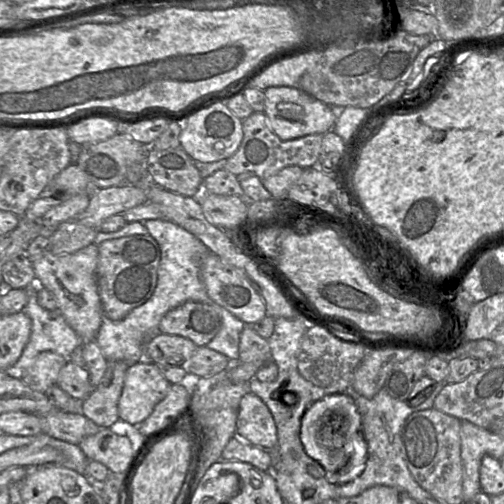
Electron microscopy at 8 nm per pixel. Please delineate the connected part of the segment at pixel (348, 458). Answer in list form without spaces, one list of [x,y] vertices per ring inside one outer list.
[[[328,394],[312,403],[301,419],[300,439],[308,456],[324,468],[329,483],[348,483],[365,469],[368,444],[362,433],[361,415],[351,396]]]

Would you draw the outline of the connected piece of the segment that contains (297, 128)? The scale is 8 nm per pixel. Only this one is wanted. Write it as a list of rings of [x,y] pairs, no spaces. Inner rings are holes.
[[[289,86],[269,87],[265,91],[265,109],[268,124],[283,140],[299,138],[309,134],[324,134],[331,130],[336,115],[330,105],[309,95],[300,88]]]

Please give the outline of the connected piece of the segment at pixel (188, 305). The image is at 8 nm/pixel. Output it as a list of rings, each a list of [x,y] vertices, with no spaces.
[[[187,301],[168,311],[160,321],[159,330],[162,333],[180,335],[192,340],[197,346],[206,346],[219,332],[221,317],[209,304]]]

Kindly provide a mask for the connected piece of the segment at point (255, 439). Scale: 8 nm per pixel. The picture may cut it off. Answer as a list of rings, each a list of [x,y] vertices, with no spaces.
[[[251,391],[241,398],[236,435],[264,449],[276,448],[278,438],[273,415],[264,401]]]

